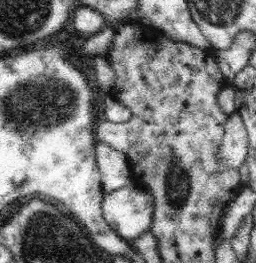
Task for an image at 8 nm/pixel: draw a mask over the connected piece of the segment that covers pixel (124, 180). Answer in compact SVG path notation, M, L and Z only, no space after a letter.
M98 141L95 144L95 149L100 182L104 193L133 184L134 177L131 174L131 168L129 168L129 161L121 151Z

